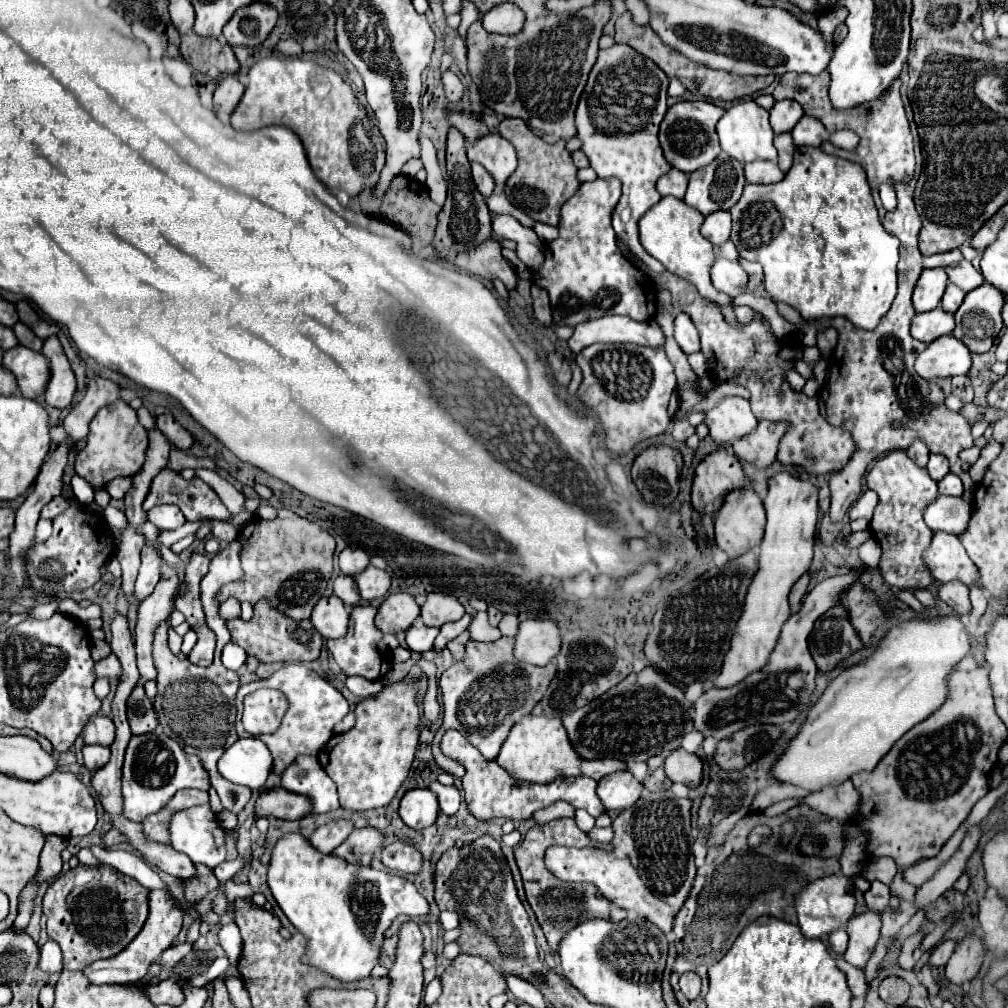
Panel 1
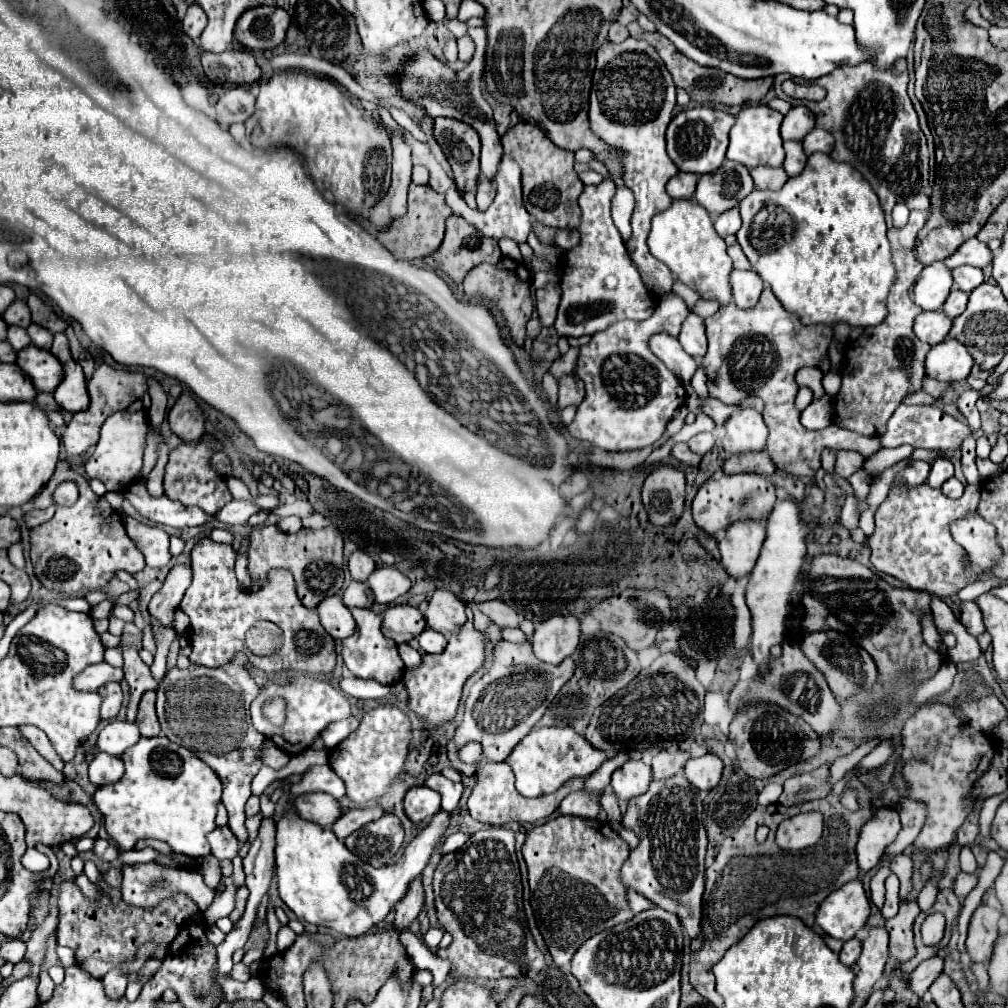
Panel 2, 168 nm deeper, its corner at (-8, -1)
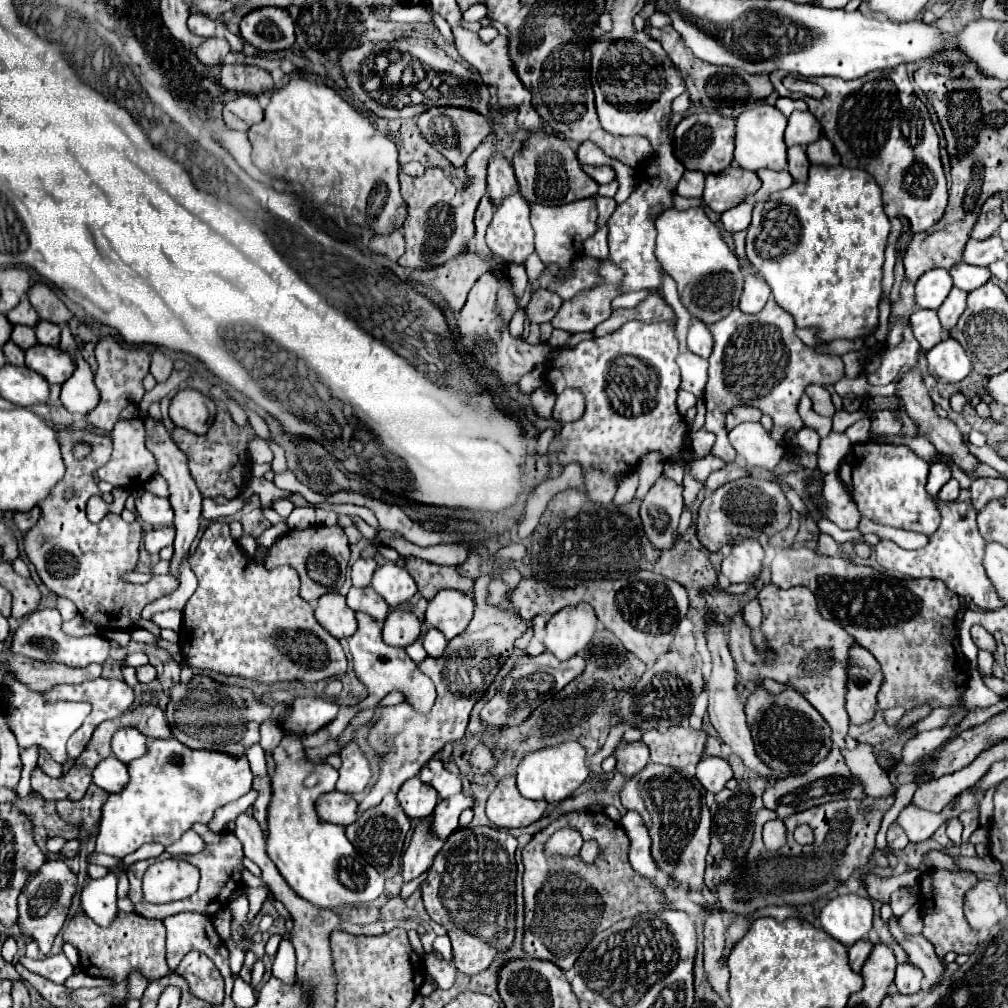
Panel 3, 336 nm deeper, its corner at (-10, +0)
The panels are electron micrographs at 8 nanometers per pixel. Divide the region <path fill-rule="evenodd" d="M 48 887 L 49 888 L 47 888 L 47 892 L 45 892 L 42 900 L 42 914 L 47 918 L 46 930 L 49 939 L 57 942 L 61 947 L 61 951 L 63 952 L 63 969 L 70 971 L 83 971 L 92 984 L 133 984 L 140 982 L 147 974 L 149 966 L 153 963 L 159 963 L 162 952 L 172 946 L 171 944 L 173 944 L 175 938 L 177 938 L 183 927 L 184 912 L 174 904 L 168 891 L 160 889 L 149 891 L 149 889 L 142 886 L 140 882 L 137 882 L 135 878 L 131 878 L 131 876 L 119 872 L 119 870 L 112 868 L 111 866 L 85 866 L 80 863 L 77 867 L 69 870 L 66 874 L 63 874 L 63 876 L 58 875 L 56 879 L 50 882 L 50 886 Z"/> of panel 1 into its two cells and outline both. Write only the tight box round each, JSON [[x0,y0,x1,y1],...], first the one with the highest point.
[[42,863,149,970],[82,889,184,984]]

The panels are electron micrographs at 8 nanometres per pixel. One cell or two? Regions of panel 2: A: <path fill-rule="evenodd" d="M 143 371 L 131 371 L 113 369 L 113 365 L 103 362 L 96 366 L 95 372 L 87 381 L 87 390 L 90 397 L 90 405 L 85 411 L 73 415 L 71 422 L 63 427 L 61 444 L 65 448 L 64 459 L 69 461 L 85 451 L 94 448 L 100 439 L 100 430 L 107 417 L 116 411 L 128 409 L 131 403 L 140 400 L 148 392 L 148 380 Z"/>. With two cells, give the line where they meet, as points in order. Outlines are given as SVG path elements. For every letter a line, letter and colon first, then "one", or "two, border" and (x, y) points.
A: one

